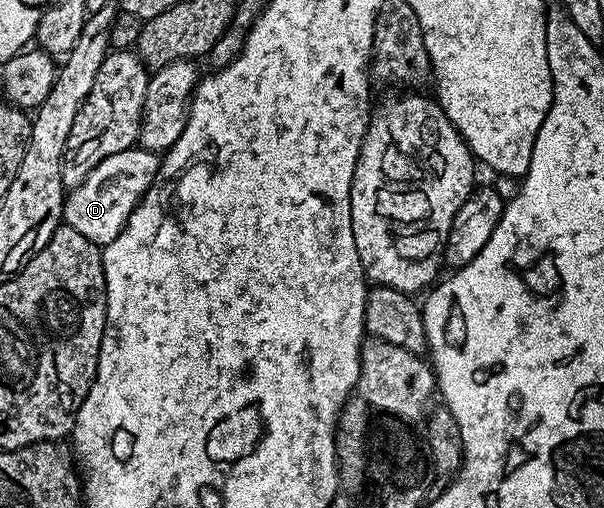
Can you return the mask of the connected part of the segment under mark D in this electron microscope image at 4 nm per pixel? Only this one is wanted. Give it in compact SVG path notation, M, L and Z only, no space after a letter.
M138 146L121 150L121 154L109 154L80 184L66 193L62 223L73 226L73 230L85 234L94 244L105 246L113 242L155 180L160 163L160 153Z

